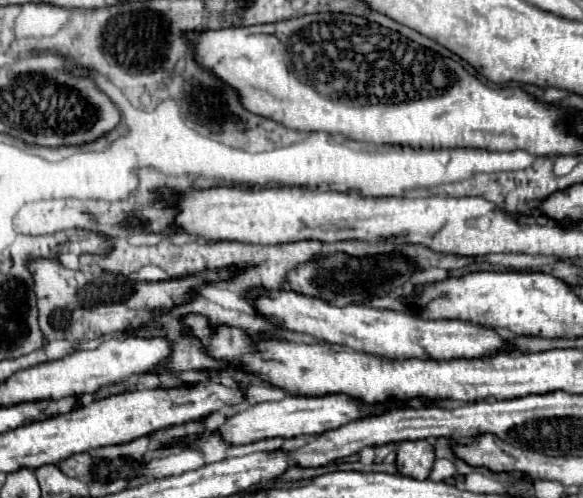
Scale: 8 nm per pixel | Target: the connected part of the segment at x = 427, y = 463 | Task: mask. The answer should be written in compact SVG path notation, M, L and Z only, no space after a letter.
M427 440L399 442L397 446L397 472L409 478L427 478L433 466L435 454Z

